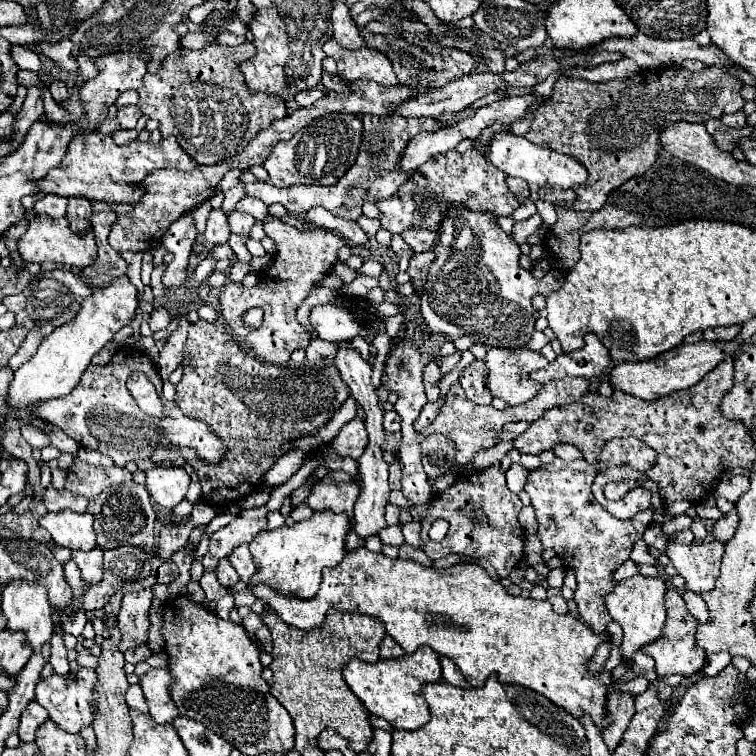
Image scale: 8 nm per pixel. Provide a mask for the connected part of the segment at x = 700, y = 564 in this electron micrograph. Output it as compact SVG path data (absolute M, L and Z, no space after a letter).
M669 540L667 556L671 558L671 564L677 568L677 572L685 578L685 590L703 594L713 588L719 576L723 544L713 540L683 546Z

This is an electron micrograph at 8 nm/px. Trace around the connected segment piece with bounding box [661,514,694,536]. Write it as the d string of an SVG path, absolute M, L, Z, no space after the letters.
M678 515L674 516L673 519L669 522L665 522L661 528L663 528L663 532L667 534L667 536L671 536L675 531L683 531L690 528L690 525L694 519L690 518L687 515Z

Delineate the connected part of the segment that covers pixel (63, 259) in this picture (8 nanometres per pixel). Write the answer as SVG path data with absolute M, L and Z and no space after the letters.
M39 214L29 222L29 228L19 238L17 246L19 246L21 258L29 264L43 264L45 260L49 260L49 262L67 264L71 268L81 270L85 266L91 266L97 258L97 246L95 246L95 240L93 240L93 232L79 236L79 234L71 232L69 222L65 218L49 218L45 214Z

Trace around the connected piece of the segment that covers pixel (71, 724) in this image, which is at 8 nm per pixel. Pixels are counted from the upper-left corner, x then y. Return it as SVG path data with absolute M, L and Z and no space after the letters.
M79 668L75 674L69 676L59 676L53 674L45 680L39 680L37 688L35 688L35 700L47 708L49 718L61 726L67 732L77 734L81 728L87 728L93 724L93 716L97 716L95 706L91 704L91 692L95 688L97 682L97 672L93 668Z

